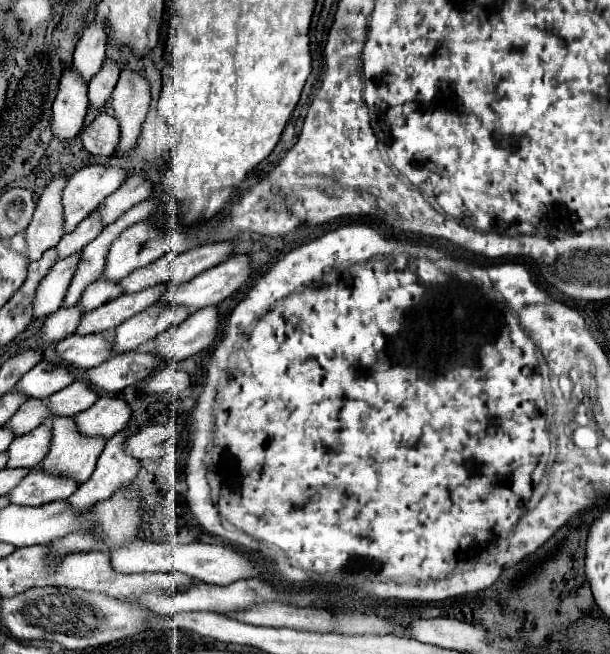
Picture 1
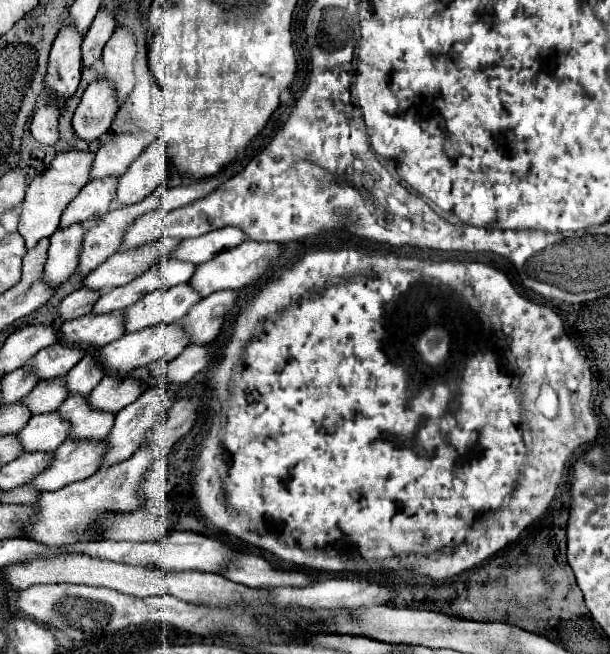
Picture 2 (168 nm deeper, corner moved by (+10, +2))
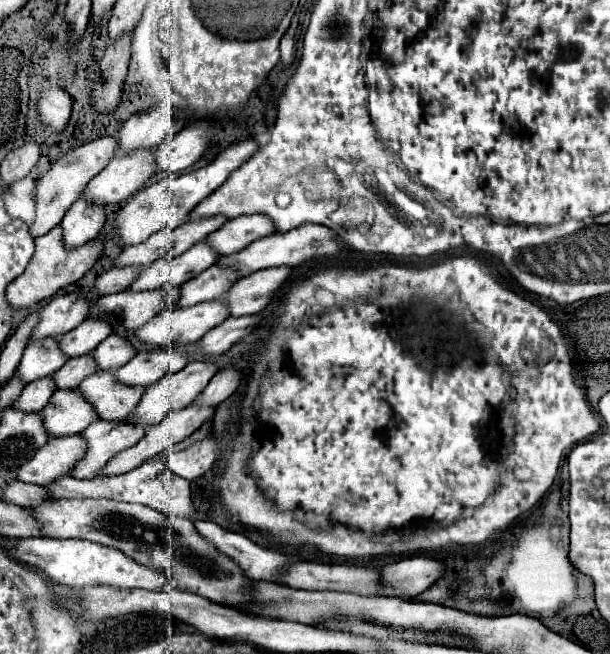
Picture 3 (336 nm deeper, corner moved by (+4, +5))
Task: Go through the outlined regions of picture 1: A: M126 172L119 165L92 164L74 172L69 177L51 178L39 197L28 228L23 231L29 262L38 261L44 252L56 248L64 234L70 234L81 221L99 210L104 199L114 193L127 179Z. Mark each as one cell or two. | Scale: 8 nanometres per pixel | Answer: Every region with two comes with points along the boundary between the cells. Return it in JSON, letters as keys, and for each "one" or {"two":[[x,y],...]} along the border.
{"A":{"two":[[68,177],[60,195],[62,230],[65,233]]}}

